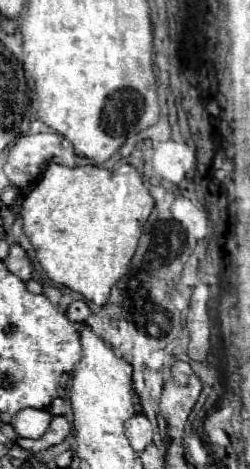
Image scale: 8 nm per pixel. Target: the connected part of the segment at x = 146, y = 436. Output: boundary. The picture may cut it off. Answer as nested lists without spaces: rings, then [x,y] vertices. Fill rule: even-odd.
[[[136,414],[132,416],[126,424],[124,424],[124,432],[126,432],[126,438],[130,440],[130,446],[136,450],[136,452],[142,452],[148,444],[152,444],[154,440],[154,430],[152,430],[152,424],[148,422],[148,418],[144,414]]]

